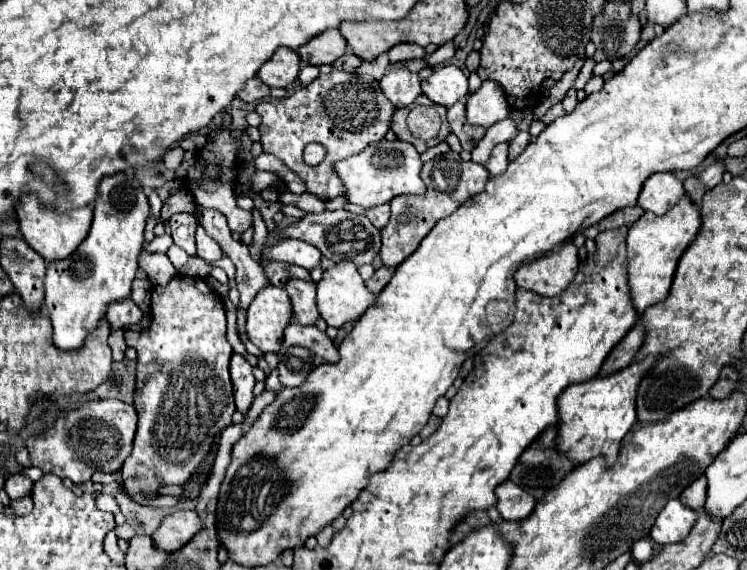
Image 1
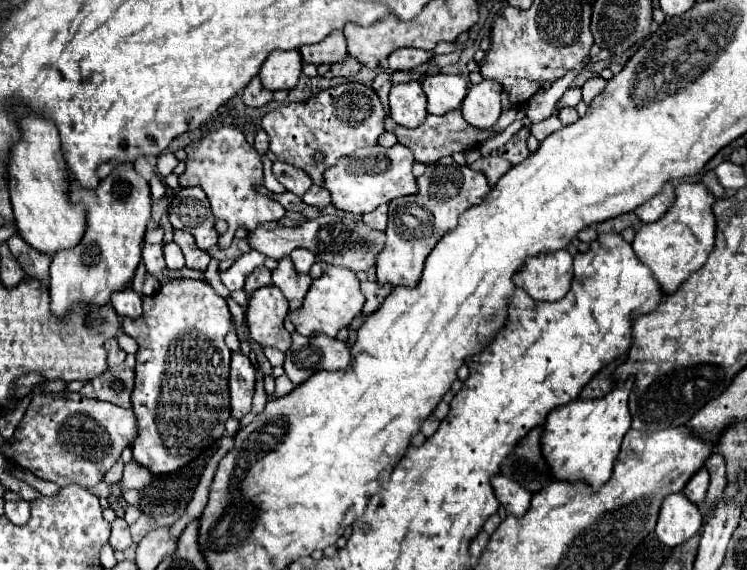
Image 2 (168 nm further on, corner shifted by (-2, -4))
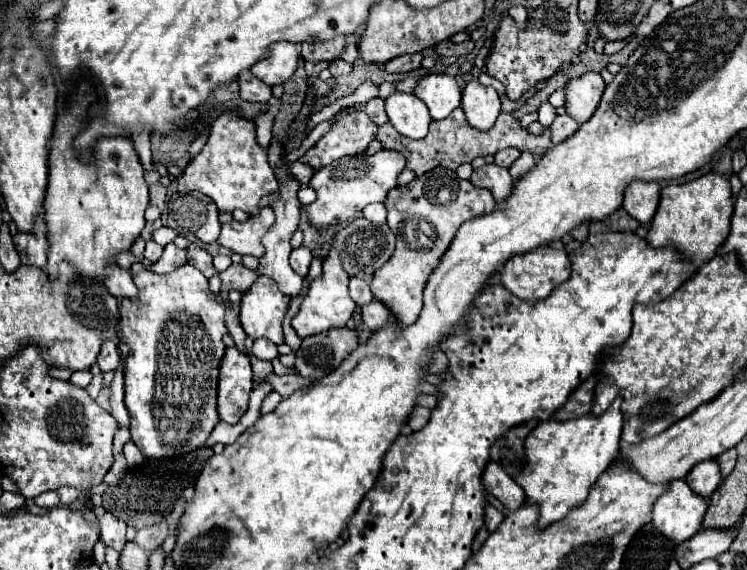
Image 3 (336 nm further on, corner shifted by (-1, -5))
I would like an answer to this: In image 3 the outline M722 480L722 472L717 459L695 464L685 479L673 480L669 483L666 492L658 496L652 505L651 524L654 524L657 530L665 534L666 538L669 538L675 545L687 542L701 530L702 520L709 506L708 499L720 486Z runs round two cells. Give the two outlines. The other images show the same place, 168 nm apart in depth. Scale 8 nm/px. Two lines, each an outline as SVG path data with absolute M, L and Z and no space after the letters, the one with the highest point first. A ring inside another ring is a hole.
M717 459L695 464L691 472L685 476L685 482L690 485L690 488L706 499L715 492L722 480Z
M685 479L673 480L652 505L651 524L675 545L701 530L709 501L694 492Z

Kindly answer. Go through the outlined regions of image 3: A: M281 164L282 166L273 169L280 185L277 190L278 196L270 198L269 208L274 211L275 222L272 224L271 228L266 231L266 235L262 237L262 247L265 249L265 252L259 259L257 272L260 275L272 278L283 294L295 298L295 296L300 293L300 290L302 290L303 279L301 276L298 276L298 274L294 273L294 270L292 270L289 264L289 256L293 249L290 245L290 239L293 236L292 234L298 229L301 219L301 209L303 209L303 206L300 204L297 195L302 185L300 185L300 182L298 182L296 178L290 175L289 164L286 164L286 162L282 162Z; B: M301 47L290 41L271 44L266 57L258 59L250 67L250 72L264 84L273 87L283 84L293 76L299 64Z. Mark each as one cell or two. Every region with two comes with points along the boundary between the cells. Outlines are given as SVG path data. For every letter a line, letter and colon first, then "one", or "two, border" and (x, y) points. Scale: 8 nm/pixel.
A: one
B: one

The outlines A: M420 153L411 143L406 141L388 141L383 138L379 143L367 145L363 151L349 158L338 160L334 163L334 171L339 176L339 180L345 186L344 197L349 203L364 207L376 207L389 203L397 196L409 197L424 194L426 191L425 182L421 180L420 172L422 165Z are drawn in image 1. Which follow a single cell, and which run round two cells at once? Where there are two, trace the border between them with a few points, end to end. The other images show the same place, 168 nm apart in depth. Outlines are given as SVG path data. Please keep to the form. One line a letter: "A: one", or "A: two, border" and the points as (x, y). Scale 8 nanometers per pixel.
A: one

